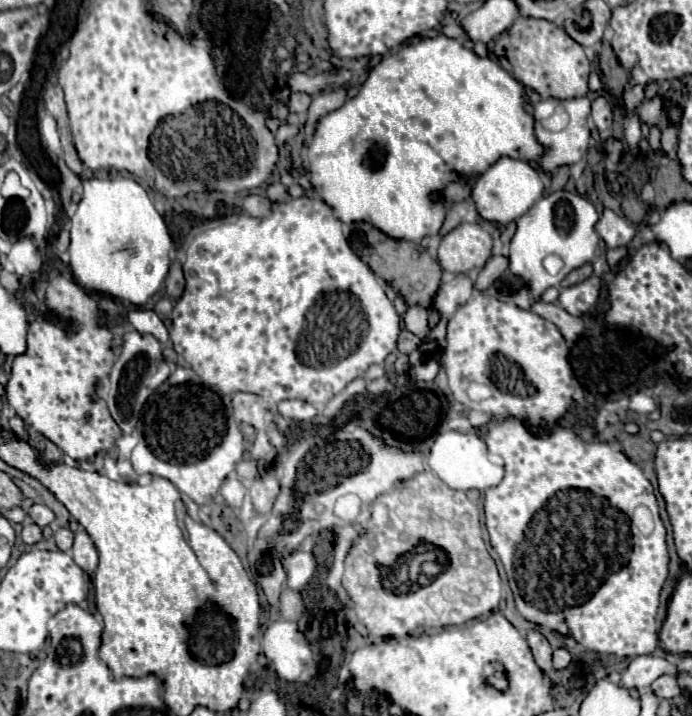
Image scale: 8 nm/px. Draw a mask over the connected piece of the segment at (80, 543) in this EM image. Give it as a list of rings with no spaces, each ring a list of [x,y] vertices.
[[[85,530],[75,532],[75,544],[73,544],[73,558],[75,562],[91,576],[97,568],[97,548],[93,544],[93,538]]]

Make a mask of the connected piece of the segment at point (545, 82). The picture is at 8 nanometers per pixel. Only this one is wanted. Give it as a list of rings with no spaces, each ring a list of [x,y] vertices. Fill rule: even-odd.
[[[517,18],[511,28],[503,34],[503,46],[507,48],[505,56],[497,56],[505,70],[509,70],[521,84],[539,92],[541,98],[577,98],[589,92],[587,80],[591,64],[579,46],[563,28],[551,22],[535,18]]]

